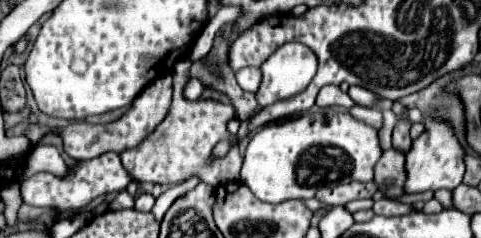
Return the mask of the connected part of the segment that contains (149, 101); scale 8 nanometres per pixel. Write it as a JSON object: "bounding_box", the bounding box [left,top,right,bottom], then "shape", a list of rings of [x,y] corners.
{"bounding_box":[59,74,173,160],"shape":[[[163,74],[157,80],[153,80],[147,88],[143,88],[143,92],[133,100],[131,108],[121,118],[117,118],[115,122],[109,122],[109,124],[73,122],[73,124],[61,128],[59,132],[63,136],[65,152],[73,160],[91,160],[91,158],[101,156],[105,152],[123,152],[123,150],[135,148],[167,116],[169,106],[171,106],[171,92],[173,92],[173,78],[171,78],[171,74]]]}

